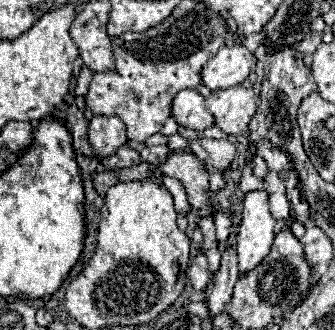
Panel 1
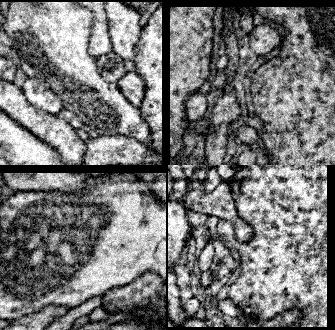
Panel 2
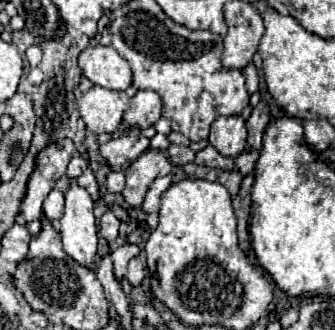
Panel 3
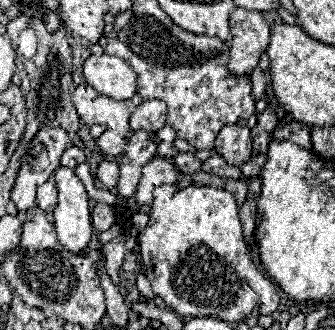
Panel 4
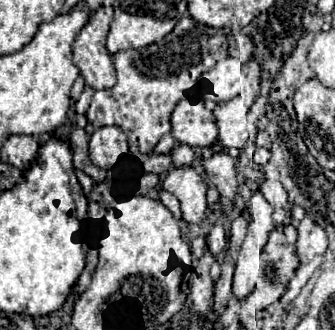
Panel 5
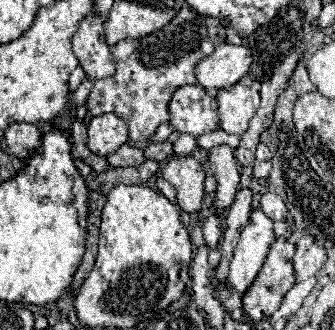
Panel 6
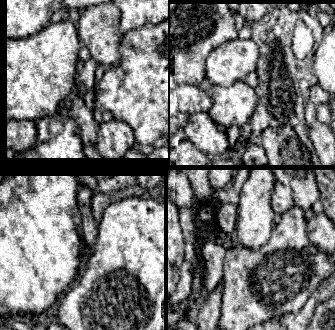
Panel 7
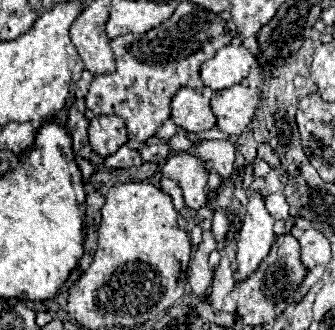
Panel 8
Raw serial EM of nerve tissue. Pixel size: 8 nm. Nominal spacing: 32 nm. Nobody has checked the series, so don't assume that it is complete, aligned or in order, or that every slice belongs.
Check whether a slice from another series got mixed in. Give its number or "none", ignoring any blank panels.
2

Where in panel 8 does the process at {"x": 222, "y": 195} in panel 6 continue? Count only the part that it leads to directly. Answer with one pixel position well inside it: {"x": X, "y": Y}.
{"x": 220, "y": 155}

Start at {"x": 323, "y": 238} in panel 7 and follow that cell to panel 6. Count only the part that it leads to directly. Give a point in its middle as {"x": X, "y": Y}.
{"x": 310, "y": 258}

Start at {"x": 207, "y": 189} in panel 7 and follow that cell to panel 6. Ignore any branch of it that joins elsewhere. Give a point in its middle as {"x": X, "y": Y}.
{"x": 187, "y": 175}

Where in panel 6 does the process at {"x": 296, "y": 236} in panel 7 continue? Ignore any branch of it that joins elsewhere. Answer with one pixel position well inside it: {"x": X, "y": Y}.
{"x": 277, "y": 276}

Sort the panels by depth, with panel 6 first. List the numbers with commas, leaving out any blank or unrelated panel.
6, 5, 8, 1, 3, 4, 7

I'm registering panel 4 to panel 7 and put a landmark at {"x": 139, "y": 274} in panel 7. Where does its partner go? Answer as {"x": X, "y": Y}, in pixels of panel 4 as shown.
{"x": 187, "y": 244}

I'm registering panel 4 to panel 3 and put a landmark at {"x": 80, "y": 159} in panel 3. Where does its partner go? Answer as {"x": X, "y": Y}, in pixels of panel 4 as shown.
{"x": 74, "y": 151}

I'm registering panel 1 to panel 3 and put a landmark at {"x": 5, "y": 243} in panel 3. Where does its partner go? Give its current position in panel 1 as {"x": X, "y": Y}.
{"x": 329, "y": 243}

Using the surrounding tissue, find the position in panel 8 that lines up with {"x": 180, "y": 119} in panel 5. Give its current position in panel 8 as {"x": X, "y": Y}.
{"x": 179, "y": 106}

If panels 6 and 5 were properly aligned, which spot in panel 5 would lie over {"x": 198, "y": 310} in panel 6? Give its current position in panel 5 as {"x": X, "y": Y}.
{"x": 199, "y": 323}

